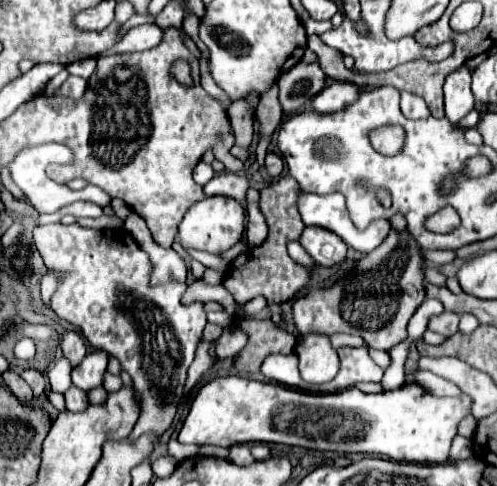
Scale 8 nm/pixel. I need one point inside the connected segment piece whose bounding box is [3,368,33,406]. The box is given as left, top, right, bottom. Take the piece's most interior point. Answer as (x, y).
(18, 386)

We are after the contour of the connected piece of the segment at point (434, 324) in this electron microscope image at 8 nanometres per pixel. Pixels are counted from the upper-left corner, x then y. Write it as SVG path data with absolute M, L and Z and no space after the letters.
M443 312L443 314L439 314L439 316L433 316L431 320L429 320L429 330L433 330L433 332L443 332L443 336L453 336L457 330L459 330L459 320L461 320L461 316L459 314L453 314L453 312Z

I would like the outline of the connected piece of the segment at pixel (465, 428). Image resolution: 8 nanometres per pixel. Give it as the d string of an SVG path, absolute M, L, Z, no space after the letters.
M467 414L467 416L465 416L461 422L459 422L457 434L461 434L461 436L465 436L465 438L469 438L469 440L471 440L473 430L475 430L475 418L473 418L471 414Z

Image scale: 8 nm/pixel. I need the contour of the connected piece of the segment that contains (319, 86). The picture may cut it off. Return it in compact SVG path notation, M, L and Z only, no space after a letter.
M295 64L279 76L279 100L283 112L307 106L325 88L325 72L319 64Z

